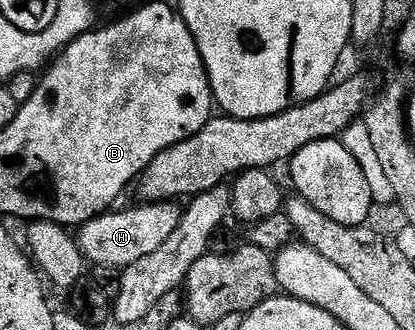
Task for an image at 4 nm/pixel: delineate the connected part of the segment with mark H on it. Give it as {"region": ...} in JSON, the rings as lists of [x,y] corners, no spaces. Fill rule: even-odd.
{"region":[[[171,200],[140,203],[137,209],[124,209],[121,213],[109,211],[79,226],[78,242],[80,250],[84,252],[85,262],[123,271],[138,263],[138,259],[158,251],[158,247],[162,247],[162,243],[166,243],[166,239],[170,239],[170,235],[180,226],[182,209],[176,205],[179,204]]]}

